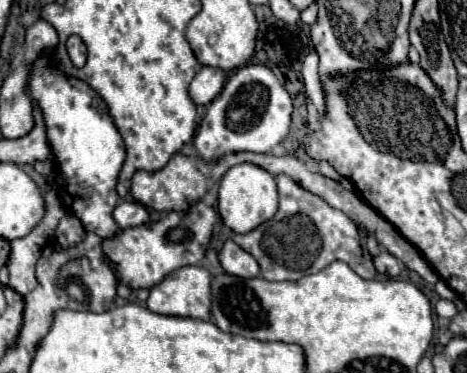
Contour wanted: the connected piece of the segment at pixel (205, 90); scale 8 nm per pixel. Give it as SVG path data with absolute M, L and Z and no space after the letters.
M203 66L189 84L189 96L195 104L207 106L223 88L225 72L221 68Z

